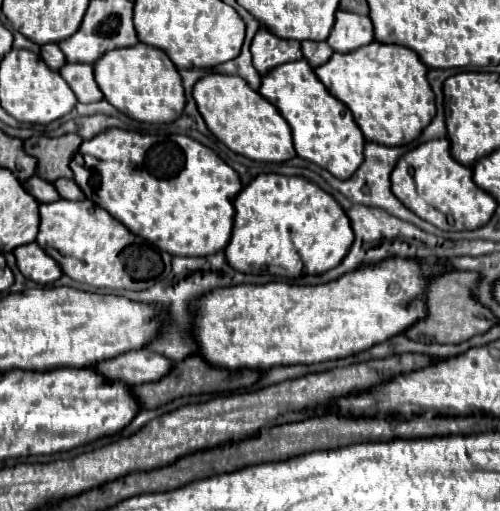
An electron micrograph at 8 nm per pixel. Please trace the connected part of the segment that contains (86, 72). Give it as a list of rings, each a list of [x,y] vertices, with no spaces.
[[[66,63],[66,67],[60,69],[60,75],[68,83],[68,87],[74,91],[74,95],[78,97],[80,103],[96,103],[96,101],[104,99],[102,91],[98,89],[98,85],[94,81],[92,65]]]

